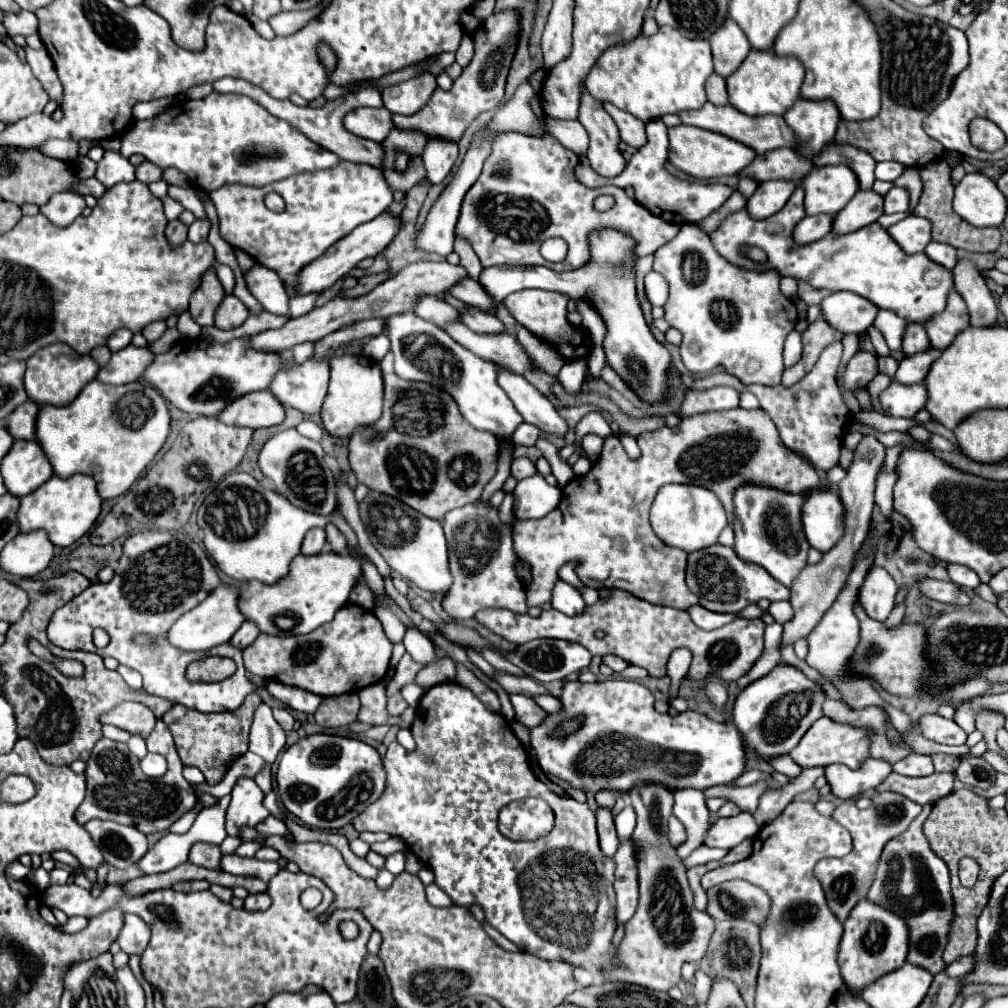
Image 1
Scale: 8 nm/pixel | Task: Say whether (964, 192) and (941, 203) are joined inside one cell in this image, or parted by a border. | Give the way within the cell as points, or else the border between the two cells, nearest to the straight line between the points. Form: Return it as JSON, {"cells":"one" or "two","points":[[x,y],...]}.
{"cells":"two","points":[[955,184],[954,198],[952,201],[953,210],[963,220],[966,220],[969,224],[972,224],[977,228],[997,227]]}

